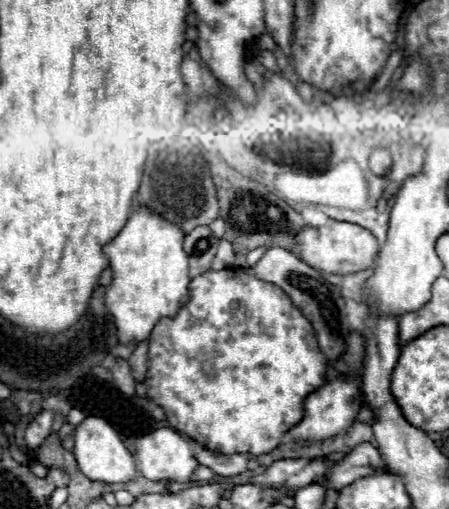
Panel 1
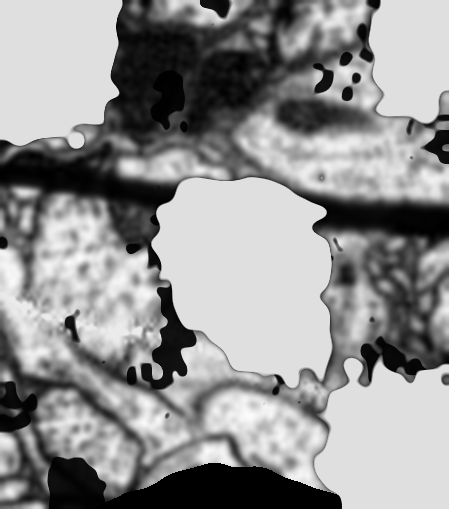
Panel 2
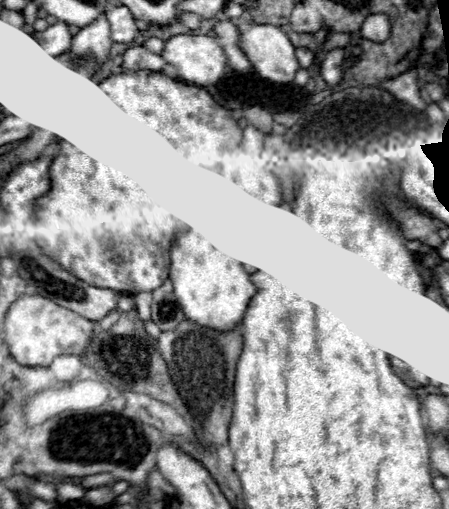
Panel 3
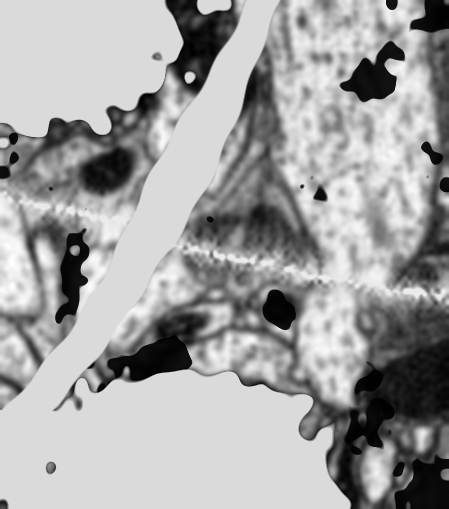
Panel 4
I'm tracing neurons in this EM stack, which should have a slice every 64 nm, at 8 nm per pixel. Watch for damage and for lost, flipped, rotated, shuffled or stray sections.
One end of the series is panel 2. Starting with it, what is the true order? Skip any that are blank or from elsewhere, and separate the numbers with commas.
2, 4, 3, 1

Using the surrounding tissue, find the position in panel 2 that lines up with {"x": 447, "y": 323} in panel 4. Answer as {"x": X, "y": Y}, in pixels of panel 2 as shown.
{"x": 202, "y": 63}

